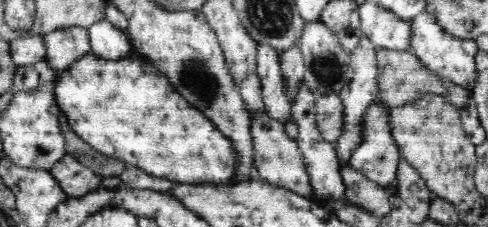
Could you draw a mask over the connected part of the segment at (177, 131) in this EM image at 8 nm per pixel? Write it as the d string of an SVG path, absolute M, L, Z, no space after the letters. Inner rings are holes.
M87 54L61 73L58 86L52 91L72 130L102 154L116 156L130 166L138 166L144 172L173 184L233 187L248 180L239 172L241 158L233 140L222 134L202 110L190 104L162 72L139 55L111 61Z

